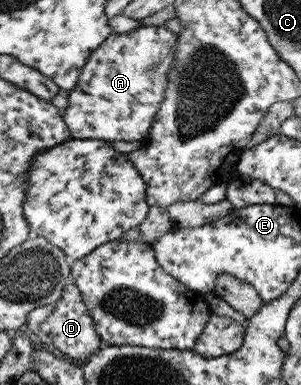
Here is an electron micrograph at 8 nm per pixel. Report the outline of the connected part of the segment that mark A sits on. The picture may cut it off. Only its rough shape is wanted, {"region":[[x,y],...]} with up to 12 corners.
{"region":[[112,32],[62,115],[73,138],[143,142],[178,35]]}

